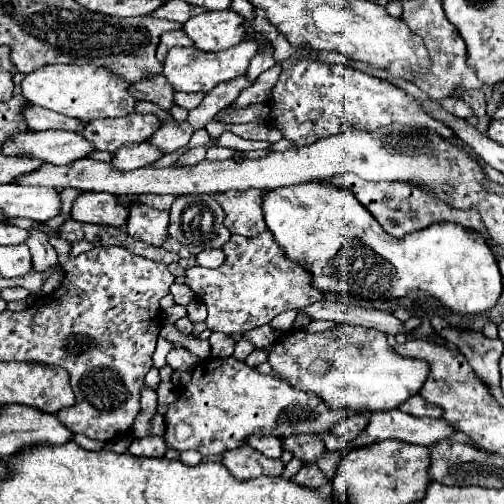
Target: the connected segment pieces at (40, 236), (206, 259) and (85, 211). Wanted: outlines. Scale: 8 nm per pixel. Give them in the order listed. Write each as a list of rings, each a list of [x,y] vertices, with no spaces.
[[[29,228],[29,238],[25,242],[31,250],[31,256],[33,256],[33,268],[35,270],[47,270],[51,264],[57,262],[57,256],[55,256],[55,248],[51,248],[47,236],[37,230],[37,228]]]
[[[203,250],[195,256],[195,264],[203,268],[219,268],[225,260],[223,250]]]
[[[83,192],[75,198],[71,218],[91,224],[109,224],[123,228],[127,224],[127,210],[105,192]]]

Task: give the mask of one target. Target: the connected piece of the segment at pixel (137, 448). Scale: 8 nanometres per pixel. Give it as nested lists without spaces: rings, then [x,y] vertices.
[[[161,436],[155,438],[135,438],[129,446],[129,452],[133,456],[151,456],[151,458],[163,458],[165,456],[165,440]]]

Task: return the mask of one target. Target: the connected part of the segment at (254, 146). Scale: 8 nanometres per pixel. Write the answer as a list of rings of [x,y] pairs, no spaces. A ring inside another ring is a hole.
[[[223,132],[213,144],[215,146],[227,146],[227,148],[233,148],[233,150],[235,148],[237,150],[261,150],[261,148],[271,146],[271,142],[265,142],[265,140],[259,140],[259,142],[255,142],[255,140],[243,140],[237,134],[233,134],[233,132]]]

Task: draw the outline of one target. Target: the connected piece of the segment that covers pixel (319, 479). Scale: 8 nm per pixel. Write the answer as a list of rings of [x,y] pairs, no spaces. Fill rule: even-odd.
[[[305,464],[305,466],[301,466],[301,470],[291,480],[295,484],[311,488],[311,490],[317,490],[319,486],[325,484],[325,476],[321,474],[321,470],[319,470],[317,464]]]

